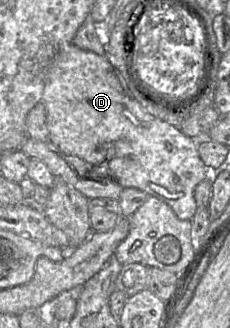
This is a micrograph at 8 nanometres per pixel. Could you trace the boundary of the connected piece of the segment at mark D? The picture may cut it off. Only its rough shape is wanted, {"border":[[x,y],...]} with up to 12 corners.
{"border":[[64,46],[50,141],[196,212],[198,142],[146,112],[105,56]]}

